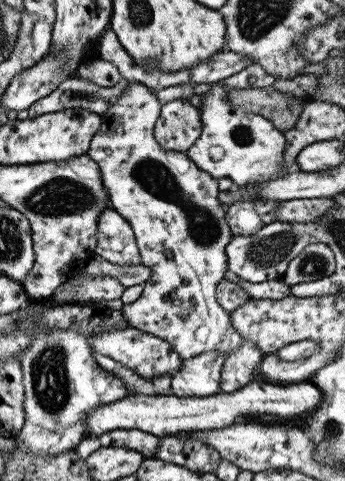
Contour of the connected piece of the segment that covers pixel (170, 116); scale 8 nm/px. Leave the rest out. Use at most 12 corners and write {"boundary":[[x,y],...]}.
{"boundary":[[193,101],[161,106],[153,127],[160,146],[184,154],[200,136]]}

